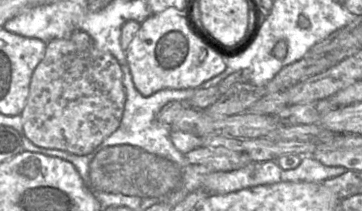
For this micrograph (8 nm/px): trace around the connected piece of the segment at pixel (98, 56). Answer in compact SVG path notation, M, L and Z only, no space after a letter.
M69 38L53 39L47 42L44 56L31 76L27 102L21 113L23 132L38 147L84 156L118 129L124 105L123 73L120 64L110 53L94 46L77 46Z

